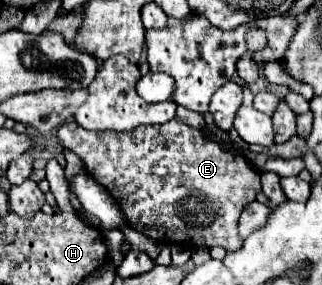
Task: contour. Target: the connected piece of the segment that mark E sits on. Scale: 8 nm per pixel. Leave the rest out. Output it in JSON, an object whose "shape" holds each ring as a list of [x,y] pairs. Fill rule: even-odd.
{"shape":[[[177,116],[161,126],[137,126],[129,132],[89,132],[75,122],[65,122],[57,130],[57,142],[63,150],[83,160],[85,170],[117,200],[129,226],[143,232],[153,242],[177,244],[181,248],[241,248],[243,240],[237,234],[237,222],[243,208],[253,202],[257,190],[261,190],[259,172],[247,164],[241,152],[225,150],[219,142],[205,136],[203,130],[187,126]]]}

